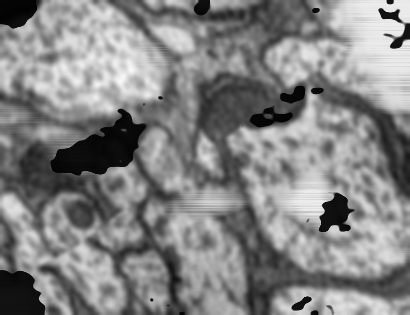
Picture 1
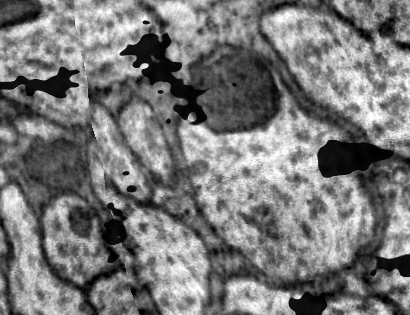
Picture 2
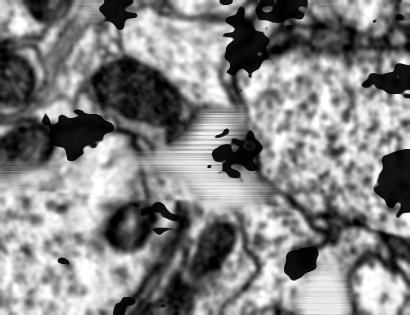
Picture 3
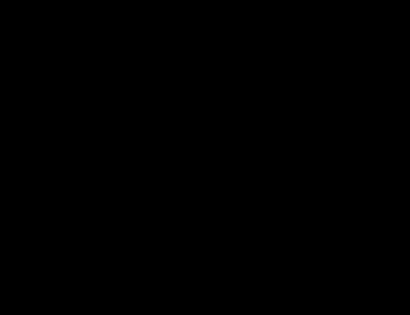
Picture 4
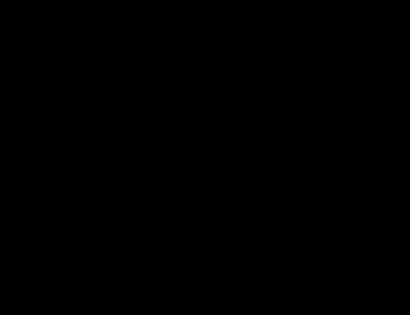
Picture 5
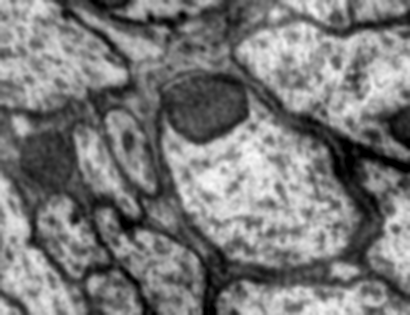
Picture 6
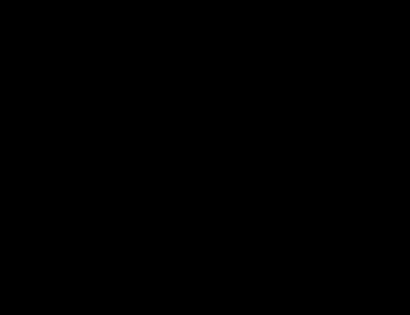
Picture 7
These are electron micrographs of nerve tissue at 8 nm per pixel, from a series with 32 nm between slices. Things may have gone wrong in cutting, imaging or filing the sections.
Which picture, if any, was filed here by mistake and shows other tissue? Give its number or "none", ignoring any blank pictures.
3

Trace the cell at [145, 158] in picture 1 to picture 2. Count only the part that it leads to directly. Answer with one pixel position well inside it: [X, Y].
[137, 123]

